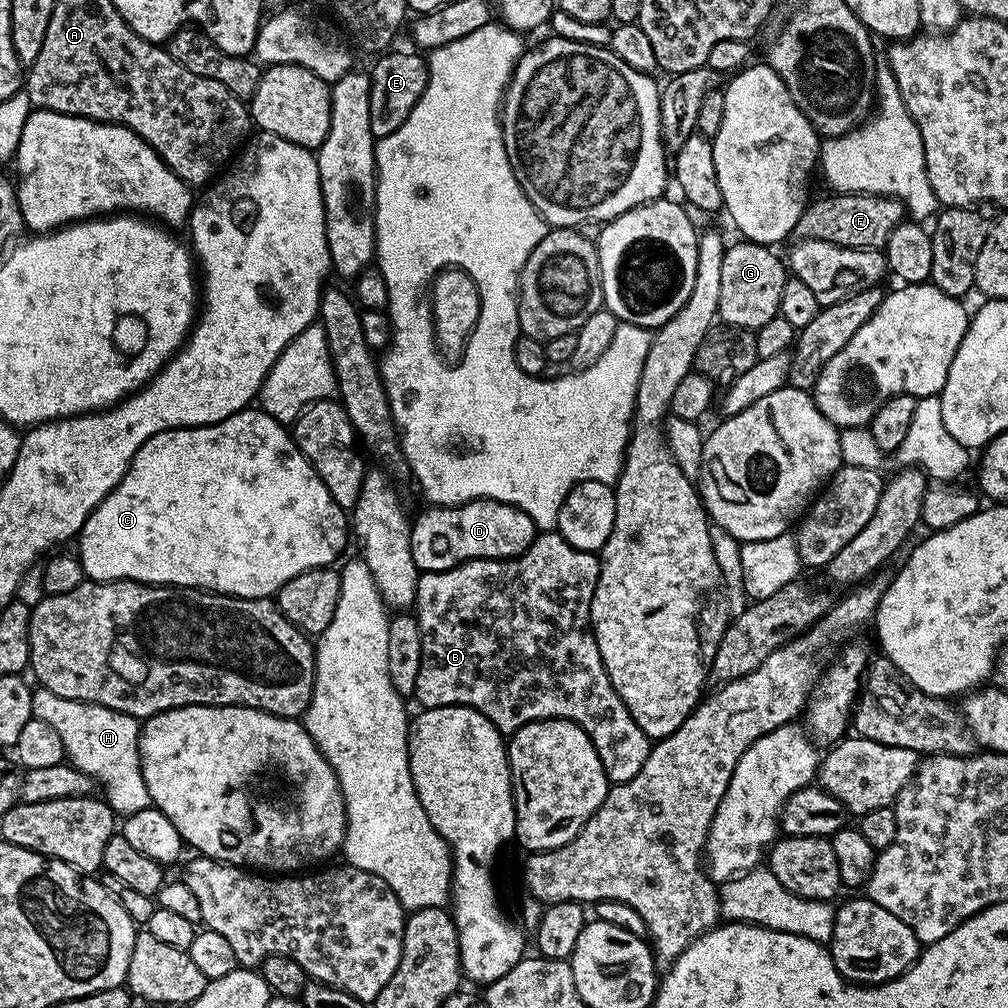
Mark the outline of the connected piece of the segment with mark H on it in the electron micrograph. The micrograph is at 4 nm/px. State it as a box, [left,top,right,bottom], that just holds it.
[32,687,153,818]

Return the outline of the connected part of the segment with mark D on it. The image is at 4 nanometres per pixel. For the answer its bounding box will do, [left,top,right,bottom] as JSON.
[412,500,536,573]

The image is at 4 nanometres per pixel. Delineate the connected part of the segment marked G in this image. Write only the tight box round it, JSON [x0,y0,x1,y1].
[719,242,790,330]

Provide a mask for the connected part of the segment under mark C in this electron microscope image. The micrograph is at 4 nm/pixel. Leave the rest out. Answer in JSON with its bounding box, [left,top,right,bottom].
[78,406,350,598]

